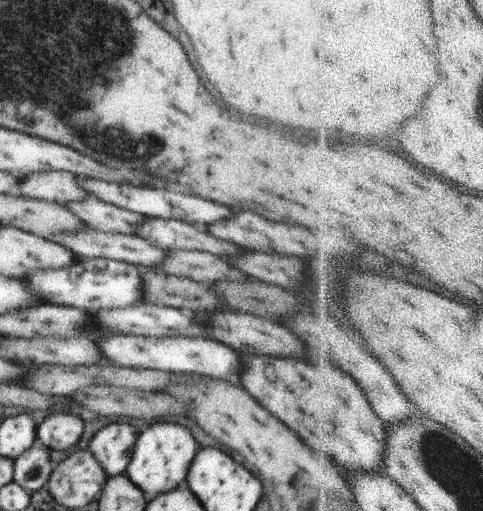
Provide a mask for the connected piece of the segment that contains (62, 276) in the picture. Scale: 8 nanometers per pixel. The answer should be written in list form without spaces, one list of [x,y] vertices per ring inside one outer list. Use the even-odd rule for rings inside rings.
[[[81,257],[79,261],[74,261],[70,268],[44,270],[24,278],[32,294],[40,296],[44,302],[60,306],[76,306],[86,312],[96,312],[100,308],[130,306],[140,299],[143,300],[142,281],[141,268],[118,259],[104,257],[91,259]]]

